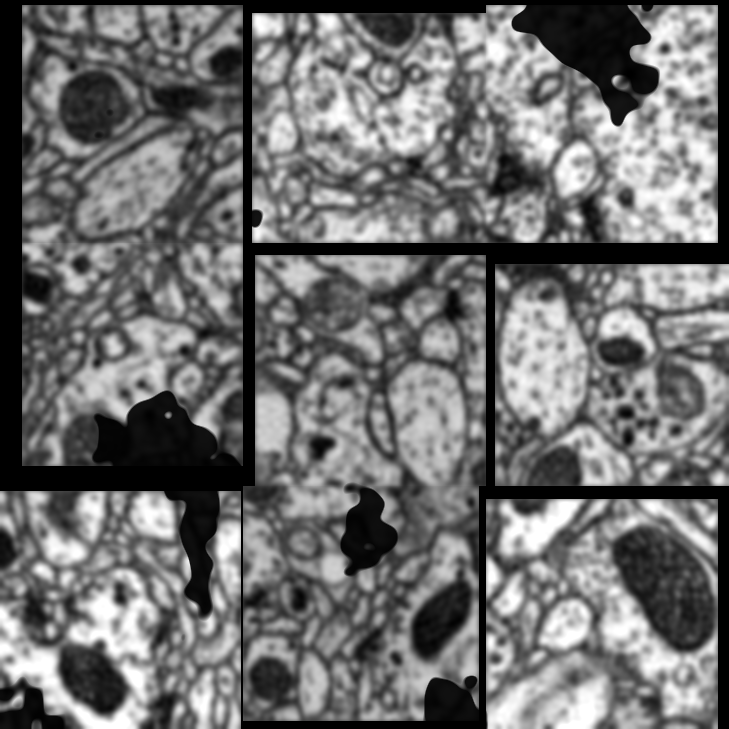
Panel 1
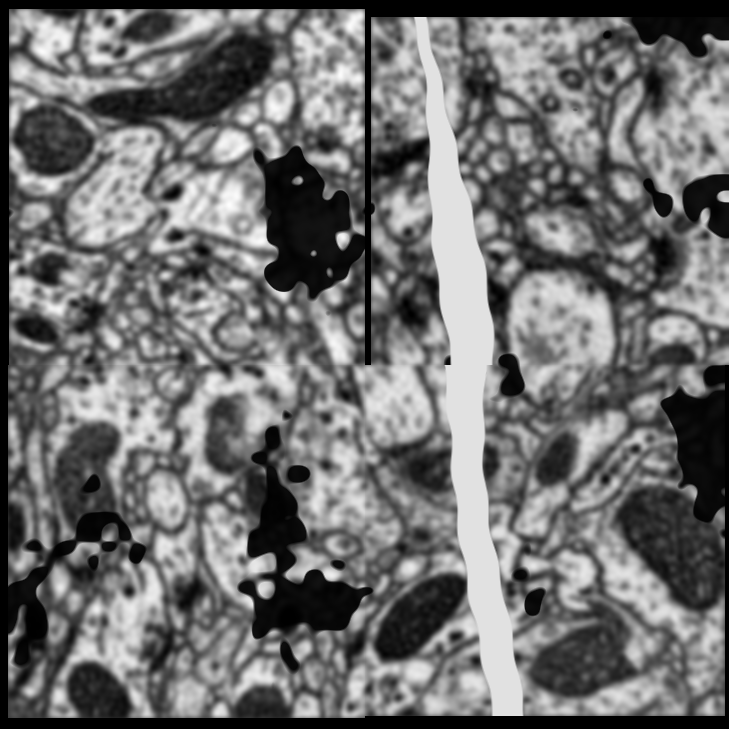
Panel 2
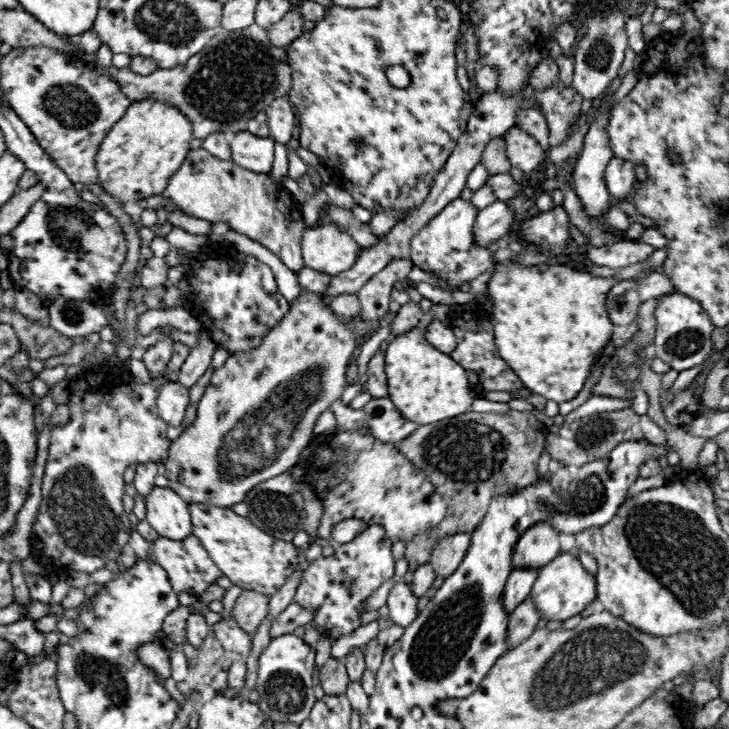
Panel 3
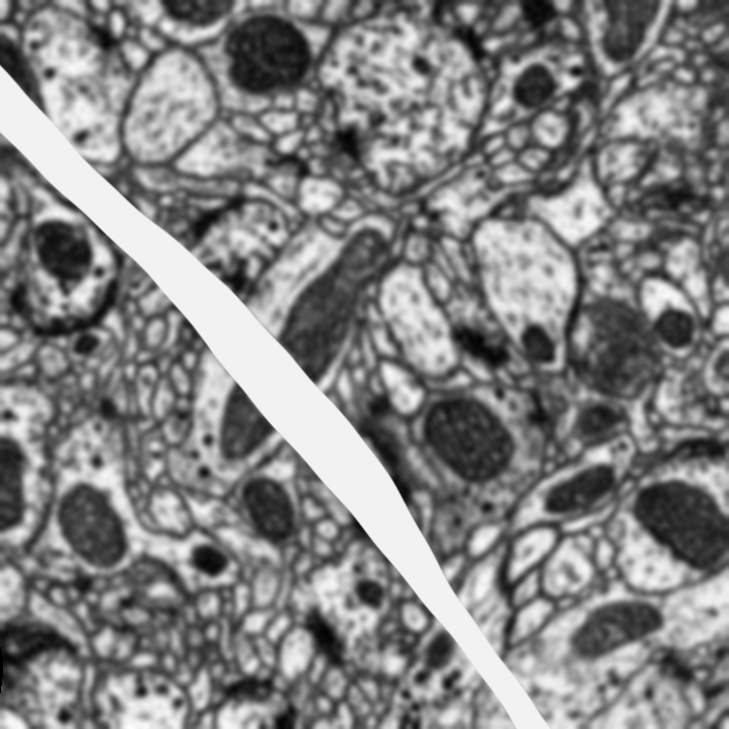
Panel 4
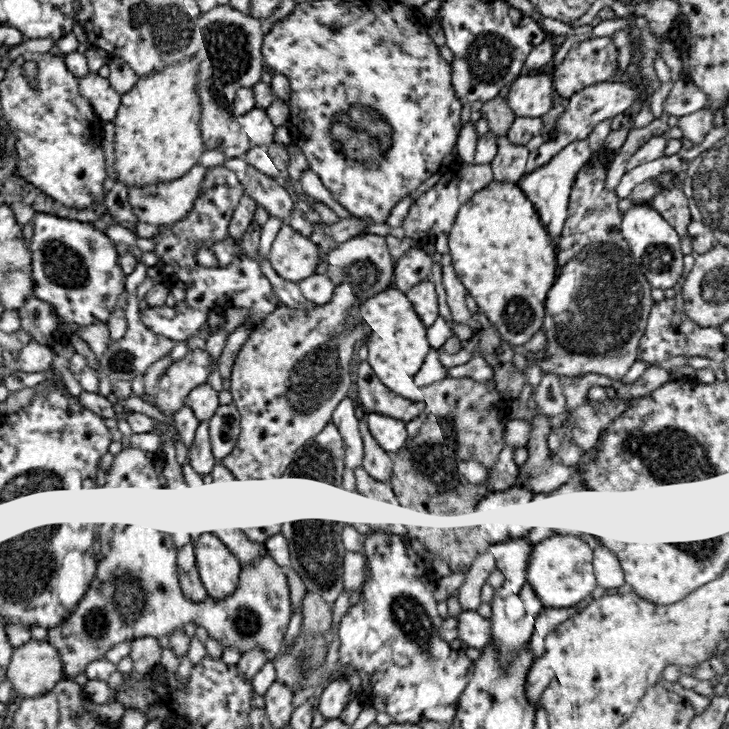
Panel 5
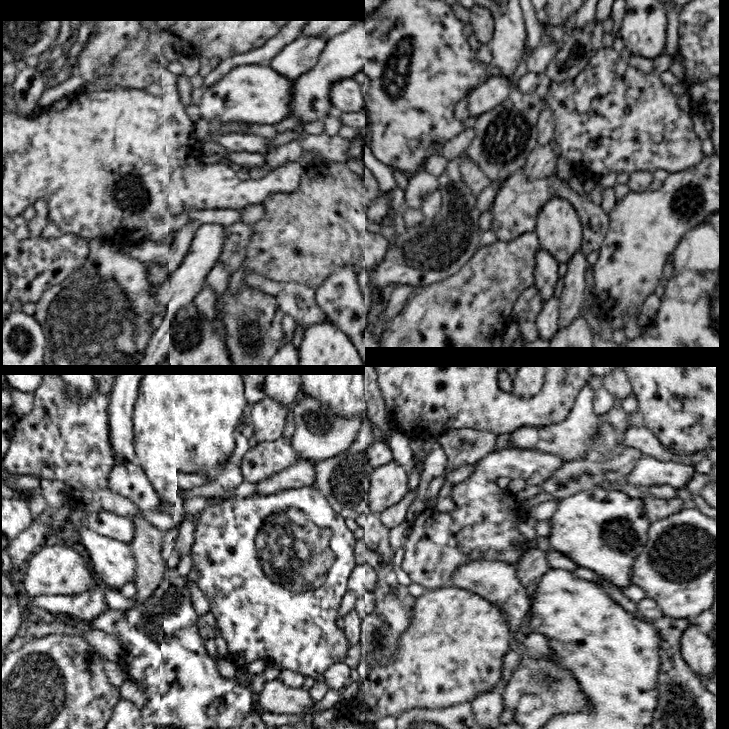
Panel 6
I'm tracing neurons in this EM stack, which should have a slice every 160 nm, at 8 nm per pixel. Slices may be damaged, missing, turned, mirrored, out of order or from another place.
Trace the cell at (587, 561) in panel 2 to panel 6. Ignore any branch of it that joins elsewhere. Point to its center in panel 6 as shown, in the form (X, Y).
(254, 94)

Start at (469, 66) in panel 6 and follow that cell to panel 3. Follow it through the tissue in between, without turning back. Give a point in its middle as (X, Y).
(333, 587)

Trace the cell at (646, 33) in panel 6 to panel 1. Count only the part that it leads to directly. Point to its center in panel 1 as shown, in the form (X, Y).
(97, 686)

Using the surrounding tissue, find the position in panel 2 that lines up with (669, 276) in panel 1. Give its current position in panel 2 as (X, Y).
(711, 290)

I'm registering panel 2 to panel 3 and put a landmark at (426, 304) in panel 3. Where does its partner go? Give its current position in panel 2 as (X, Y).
(390, 295)

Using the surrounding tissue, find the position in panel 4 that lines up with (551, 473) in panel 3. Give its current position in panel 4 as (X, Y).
(558, 464)

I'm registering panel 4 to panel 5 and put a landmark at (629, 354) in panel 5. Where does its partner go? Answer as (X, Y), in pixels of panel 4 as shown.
(645, 411)

